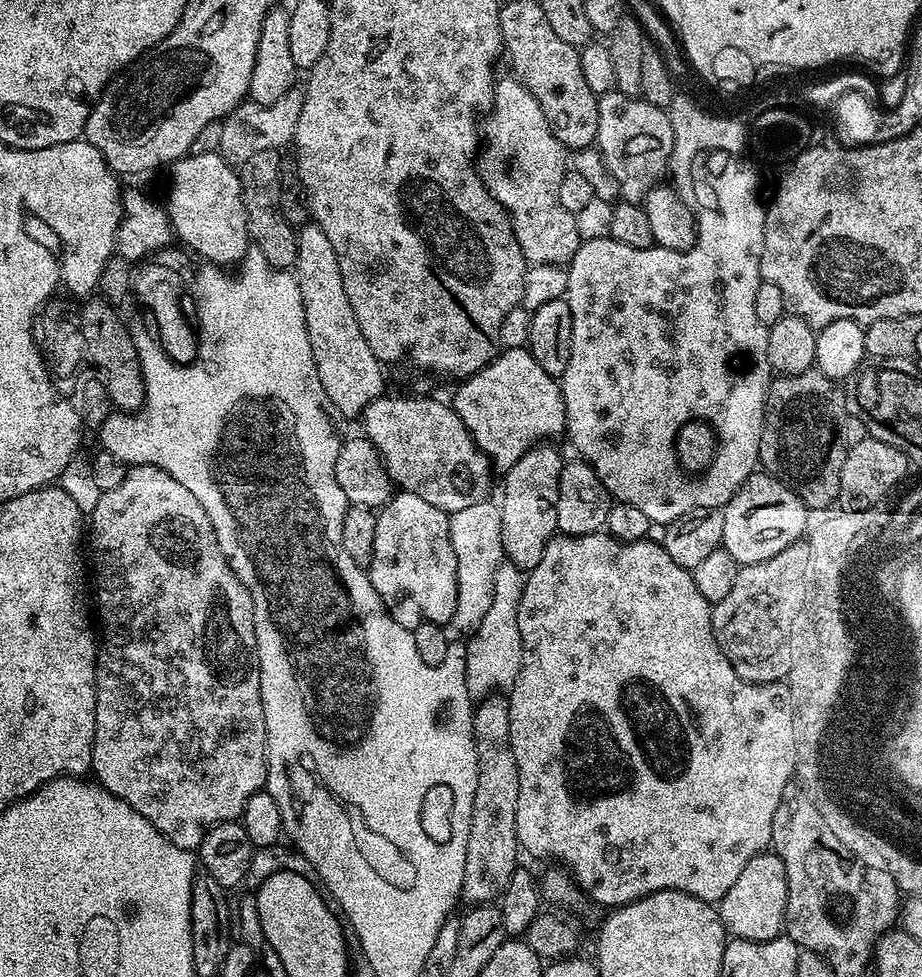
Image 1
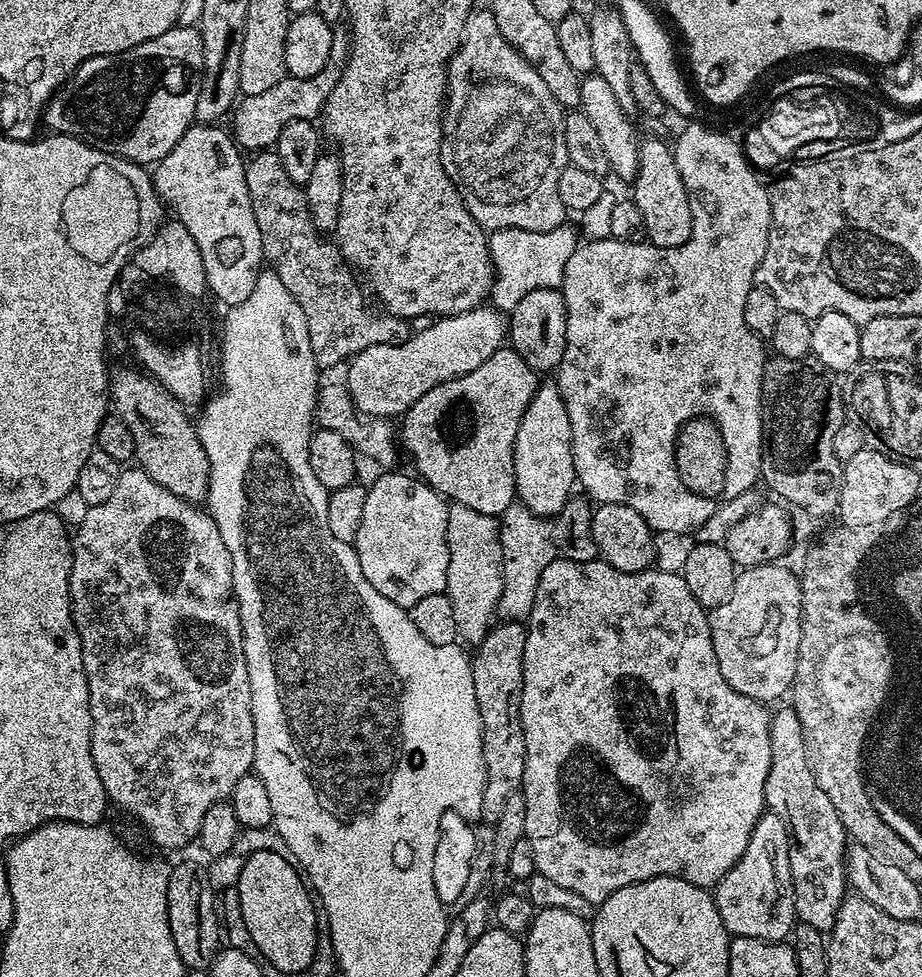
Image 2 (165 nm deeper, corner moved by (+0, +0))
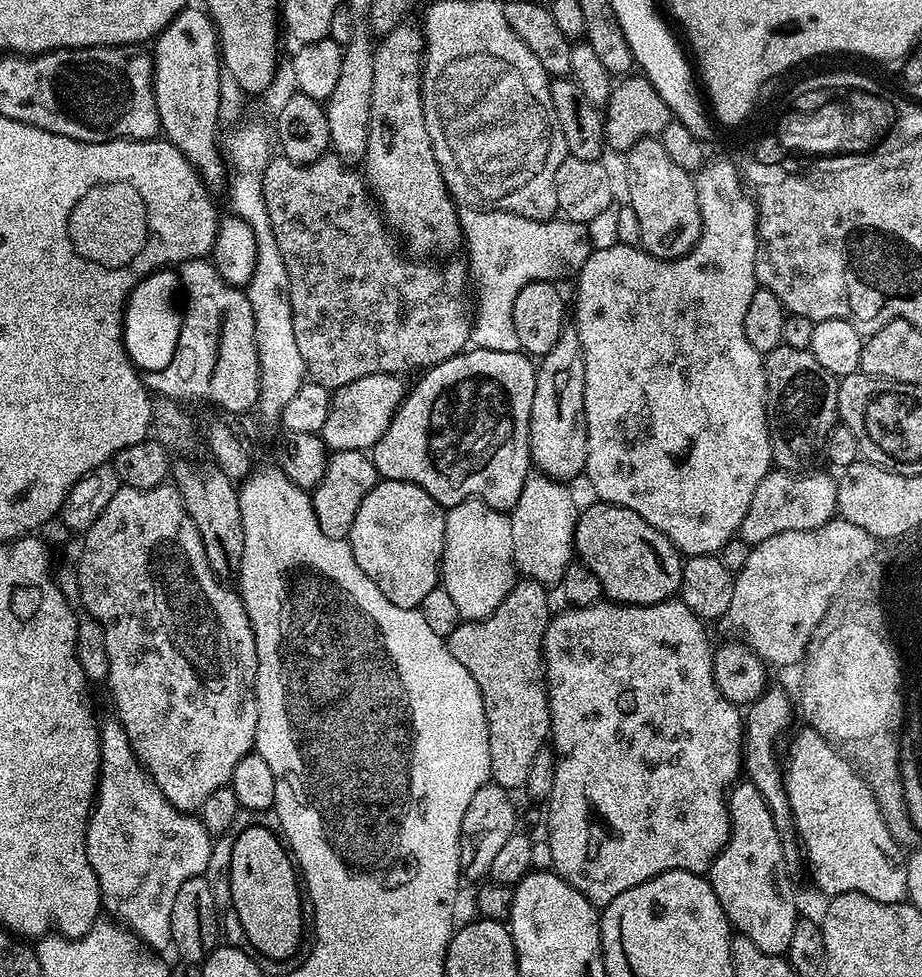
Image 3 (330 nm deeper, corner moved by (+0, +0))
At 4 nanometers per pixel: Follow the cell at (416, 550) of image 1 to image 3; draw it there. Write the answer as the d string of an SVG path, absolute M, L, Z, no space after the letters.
M381 479L362 498L362 506L358 506L358 514L354 514L354 526L348 535L348 543L352 545L352 553L358 566L394 602L394 606L403 608L420 608L426 594L434 590L442 580L440 561L444 558L444 535L446 534L446 512L426 490L417 484L405 480Z

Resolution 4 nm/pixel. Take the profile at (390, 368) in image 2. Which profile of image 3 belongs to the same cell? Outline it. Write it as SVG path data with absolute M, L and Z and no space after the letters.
M394 372L366 374L345 388L335 389L332 405L322 429L322 439L332 452L354 450L364 452L376 447L376 443L386 434L394 414L406 395L405 377Z

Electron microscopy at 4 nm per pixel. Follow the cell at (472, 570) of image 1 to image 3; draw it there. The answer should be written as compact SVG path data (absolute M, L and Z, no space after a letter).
M464 500L447 509L446 534L444 535L444 558L440 561L442 587L458 605L461 621L482 620L494 614L503 599L510 594L518 581L514 562L514 538L512 522L507 511L490 506L484 500Z

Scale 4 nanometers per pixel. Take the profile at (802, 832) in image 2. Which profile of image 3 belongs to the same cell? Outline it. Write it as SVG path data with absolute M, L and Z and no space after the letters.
M769 686L764 689L764 693L759 696L757 700L752 701L751 704L747 705L746 715L744 716L744 738L746 741L746 776L747 779L752 781L754 786L758 786L758 790L762 794L762 798L766 798L766 806L770 806L770 810L772 811L772 817L774 818L774 826L780 832L780 838L784 842L784 851L785 853L792 854L792 851L797 851L798 848L798 837L794 831L794 825L792 822L792 811L790 810L790 806L788 805L788 797L784 794L784 782L782 779L781 769L778 767L778 760L776 764L776 739L779 738L780 735L783 734L784 731L787 733L789 731L788 723L792 720L792 700L787 696L786 693L783 692L780 688L775 688L775 686Z

